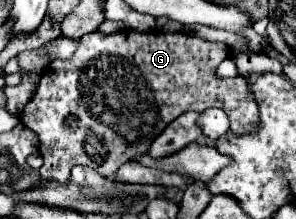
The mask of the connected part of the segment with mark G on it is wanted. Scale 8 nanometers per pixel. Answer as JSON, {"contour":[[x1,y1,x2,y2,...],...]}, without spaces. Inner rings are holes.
{"contour":[[125,28,125,30,119,30,115,34,101,34,101,32,89,32,89,34,83,34,81,40,79,40,79,48,73,52,71,58,67,60,53,60,45,66,43,74,41,74,41,82,33,94,33,98,25,104,25,108,21,110,19,114,19,120,21,124,25,124,29,130,33,130,35,134,38,134,39,145,38,151,45,164,40,168,40,176,43,180,55,180,61,183,67,182,70,178,71,169,73,166,89,166,93,170,97,170,101,176,105,178,115,178,117,170,121,164,125,164,129,158,133,158,133,154,145,154,149,150,149,136,151,136,151,142,157,138,157,134,161,134,161,130,165,130,165,126,169,122,173,122,175,118,179,118,181,114,185,112,203,112,207,108,221,108,225,110,225,114,229,116,229,122,233,126,233,132,235,134,245,134,245,130,253,130,253,126,257,126,257,104,253,102,253,98,249,98,249,82,243,78,243,76,235,76,235,78,227,78,227,80,219,80,215,76,215,70,217,66,229,56,229,48,225,44,219,44,219,42,207,42,195,34,185,34,185,32,163,32,163,30,151,30,151,32,137,32,137,30,131,30,131,28],[69,116,75,116,77,122,73,126,67,124,67,118]]}

